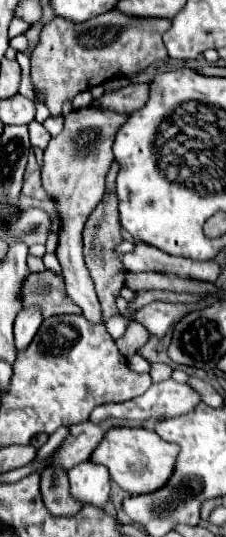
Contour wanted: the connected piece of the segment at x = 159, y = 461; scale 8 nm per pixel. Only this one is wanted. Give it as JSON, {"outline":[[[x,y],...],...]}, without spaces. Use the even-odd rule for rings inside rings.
{"outline":[[[123,427],[123,429],[109,429],[105,433],[95,453],[91,453],[91,461],[107,467],[111,479],[129,495],[141,495],[141,493],[151,493],[163,487],[163,483],[167,483],[167,479],[171,477],[177,453],[179,453],[179,447],[175,443],[163,441],[155,431],[149,431],[143,427],[139,429]]]}

